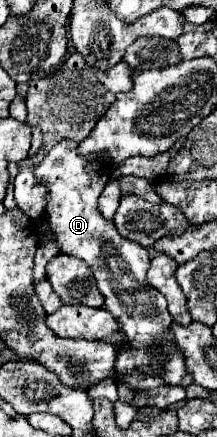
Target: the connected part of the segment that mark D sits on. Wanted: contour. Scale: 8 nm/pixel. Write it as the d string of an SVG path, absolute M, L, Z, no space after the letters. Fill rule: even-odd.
M64 139L48 151L46 159L34 169L34 175L50 191L46 219L56 233L60 251L84 259L94 269L94 279L100 293L104 295L104 307L114 315L114 319L118 319L124 349L116 359L114 371L126 375L142 371L160 375L170 387L188 387L192 377L184 365L182 351L178 347L166 347L172 323L172 317L166 309L166 299L158 289L146 285L150 253L142 245L120 237L120 233L114 229L114 223L106 221L98 211L98 197L110 179L106 169L98 163L86 161L78 153L76 141ZM152 347L160 347L160 353L156 355Z

